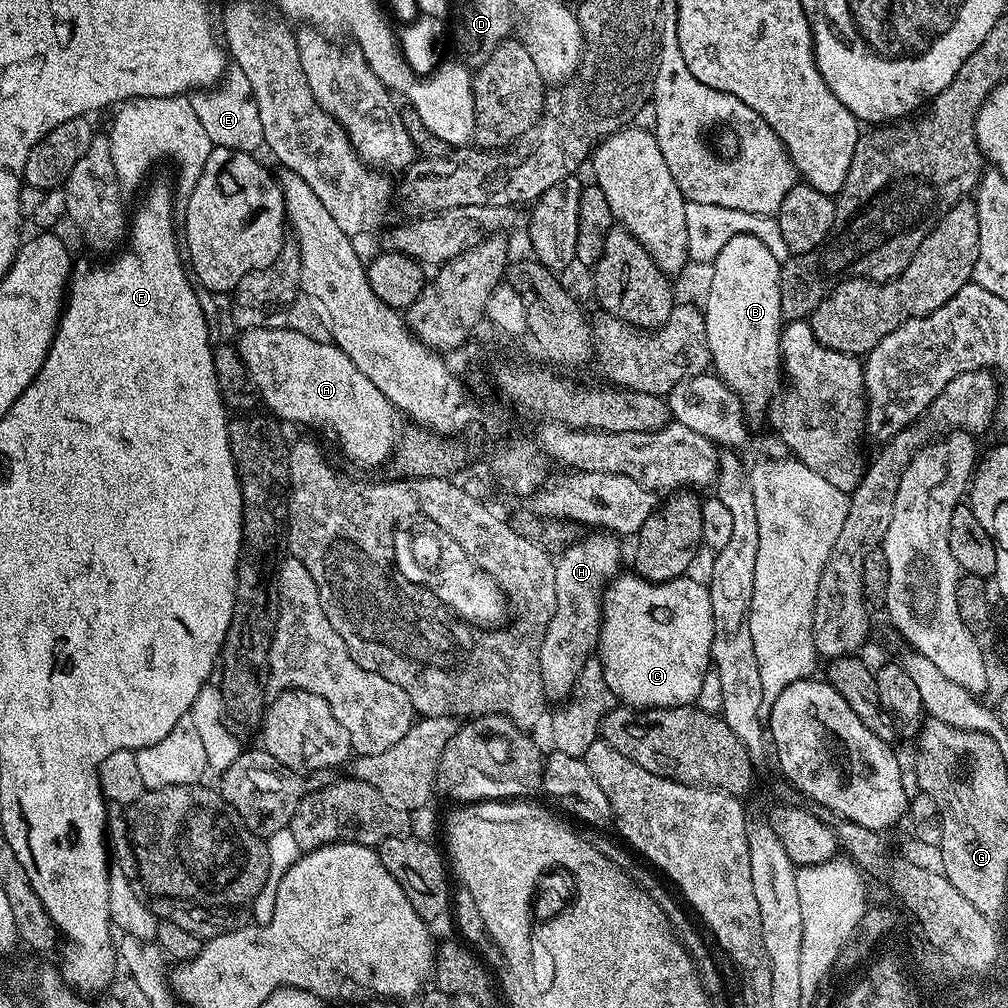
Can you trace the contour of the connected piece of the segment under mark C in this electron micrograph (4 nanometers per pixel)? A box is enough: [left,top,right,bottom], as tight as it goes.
[598,574,714,710]

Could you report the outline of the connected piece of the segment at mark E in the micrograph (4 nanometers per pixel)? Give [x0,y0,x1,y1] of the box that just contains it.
[191,63,264,153]

